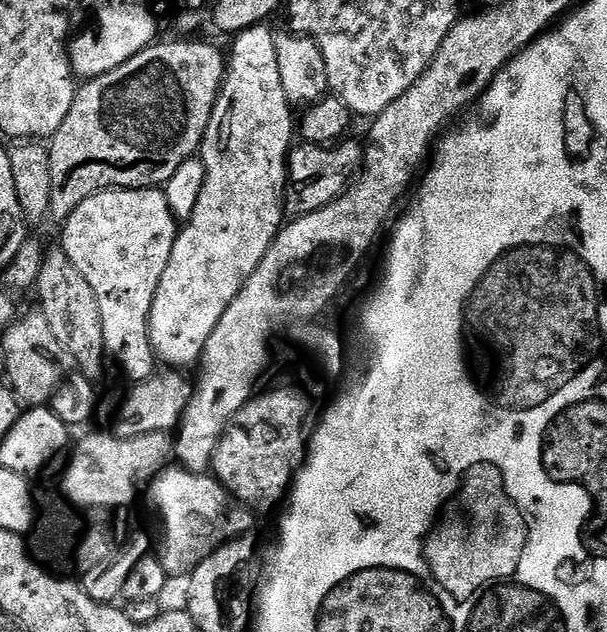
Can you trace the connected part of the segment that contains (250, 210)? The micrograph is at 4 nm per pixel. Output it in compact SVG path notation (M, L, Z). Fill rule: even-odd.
M267 24L255 25L249 29L244 29L241 33L235 34L231 38L232 50L226 53L226 68L224 70L224 82L220 88L218 99L212 108L210 123L204 132L204 142L200 144L198 150L198 159L204 165L204 182L202 183L202 195L198 195L198 203L194 207L194 215L177 232L176 242L170 251L170 263L166 263L166 271L162 271L162 279L158 283L158 291L154 295L154 303L150 307L150 319L148 320L148 330L150 331L150 343L152 349L156 352L157 358L164 361L165 366L171 367L176 371L187 370L187 365L195 366L200 360L206 347L206 339L210 339L210 331L218 327L218 319L222 319L226 307L238 295L238 291L250 279L250 275L262 263L266 251L274 243L274 239L280 234L282 226L286 221L284 212L284 194L288 183L288 155L293 148L292 133L294 137L294 106L289 101L286 91L282 91L282 75L278 75L278 51L276 50L277 34L268 30Z

